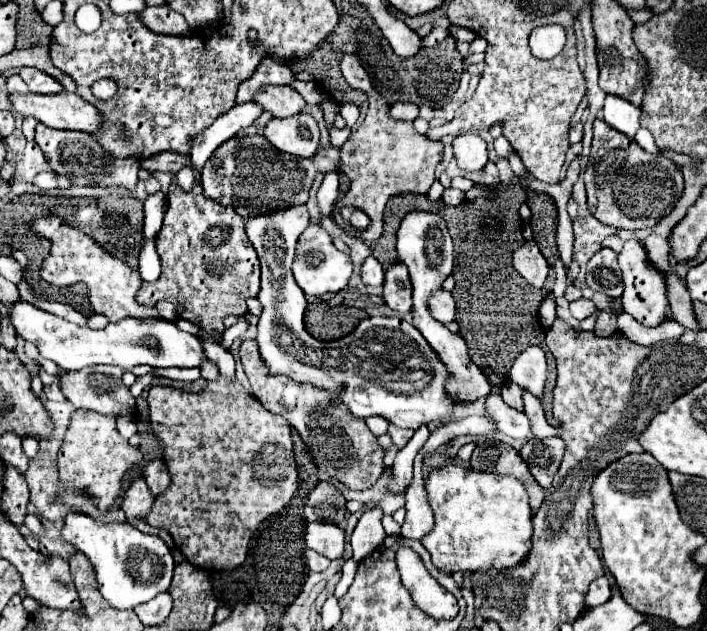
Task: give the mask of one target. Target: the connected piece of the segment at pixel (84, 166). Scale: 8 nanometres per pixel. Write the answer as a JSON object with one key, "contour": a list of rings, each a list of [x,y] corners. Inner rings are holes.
{"contour":[[[43,124],[37,126],[35,142],[43,150],[49,166],[53,172],[63,174],[69,178],[73,186],[123,186],[133,190],[139,182],[139,162],[137,158],[115,158],[113,154],[105,152],[105,148],[85,132],[71,132],[71,130],[53,130]]]}

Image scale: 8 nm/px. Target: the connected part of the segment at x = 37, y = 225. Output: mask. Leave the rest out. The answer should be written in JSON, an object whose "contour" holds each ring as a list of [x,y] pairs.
{"contour":[[[57,216],[39,218],[39,220],[31,222],[31,226],[33,226],[33,232],[37,232],[53,242],[49,258],[45,258],[45,262],[43,262],[43,270],[41,270],[43,280],[47,280],[53,286],[71,286],[71,284],[83,282],[89,288],[89,300],[91,300],[93,310],[97,314],[107,316],[109,322],[119,322],[125,318],[161,318],[157,308],[141,306],[135,300],[135,296],[141,288],[141,282],[143,282],[139,278],[139,270],[125,266],[121,260],[113,258],[111,254],[107,254],[107,250],[97,246],[93,242],[93,238],[67,226]]]}

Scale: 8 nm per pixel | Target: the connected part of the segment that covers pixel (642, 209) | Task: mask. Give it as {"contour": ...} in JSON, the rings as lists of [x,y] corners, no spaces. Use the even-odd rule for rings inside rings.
{"contour":[[[601,118],[593,122],[593,144],[589,166],[585,170],[587,208],[595,218],[613,228],[641,230],[655,226],[669,214],[683,194],[683,176],[675,162],[647,154],[633,138],[617,134]]]}

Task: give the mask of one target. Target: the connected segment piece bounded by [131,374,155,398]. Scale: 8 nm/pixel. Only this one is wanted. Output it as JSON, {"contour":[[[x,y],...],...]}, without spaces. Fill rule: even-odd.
{"contour":[[[145,374],[145,376],[139,376],[137,380],[135,380],[135,384],[131,386],[131,394],[135,396],[135,398],[139,398],[141,396],[141,392],[147,388],[147,386],[151,386],[151,382],[155,380],[155,374]]]}

